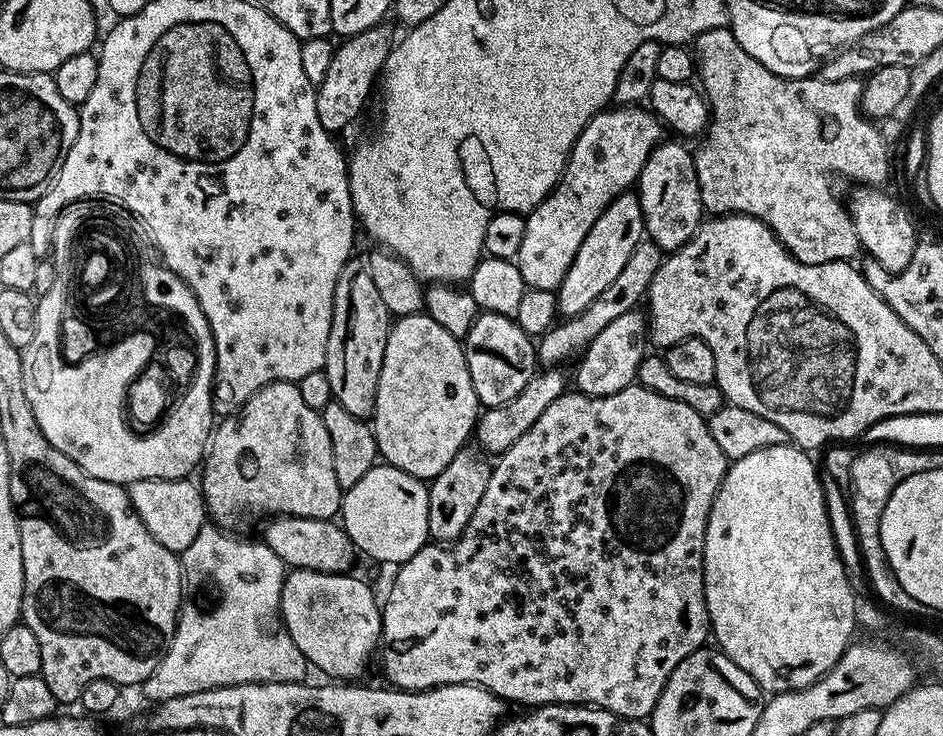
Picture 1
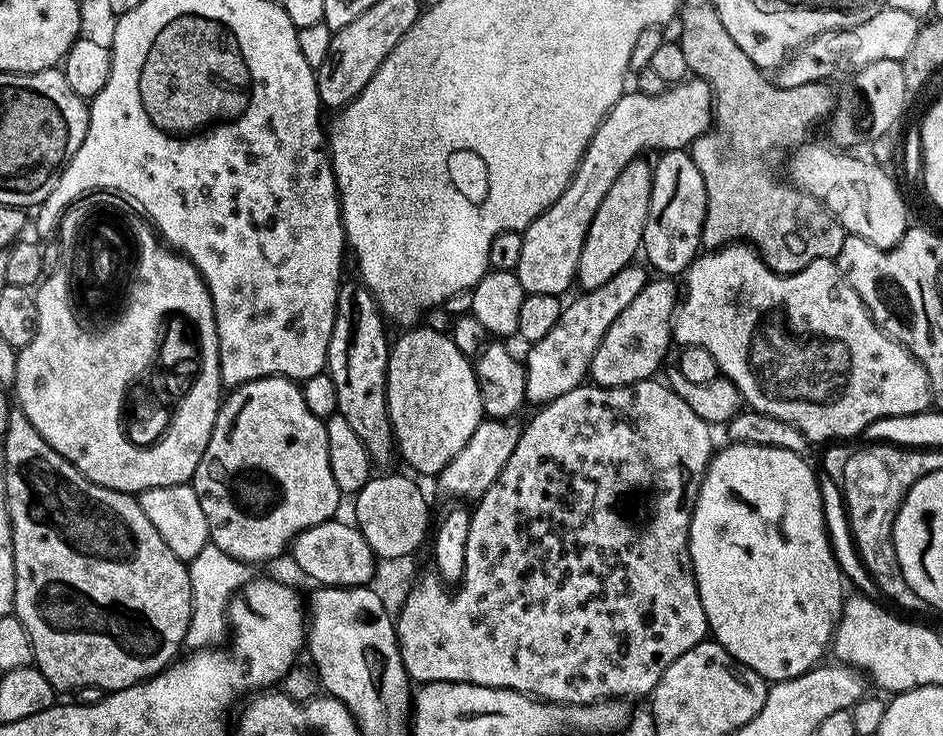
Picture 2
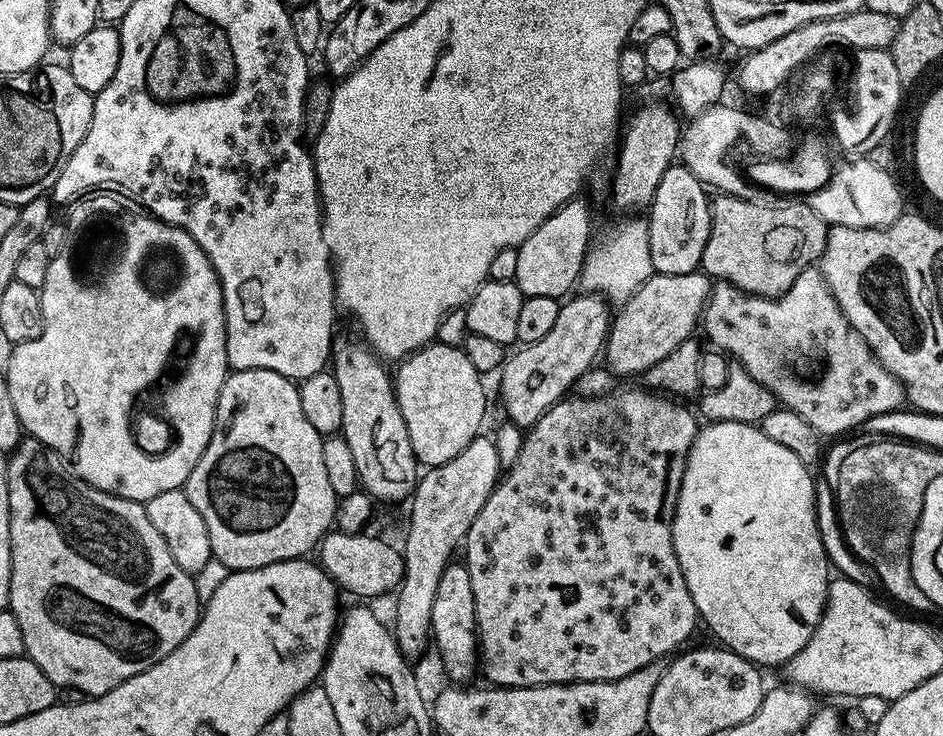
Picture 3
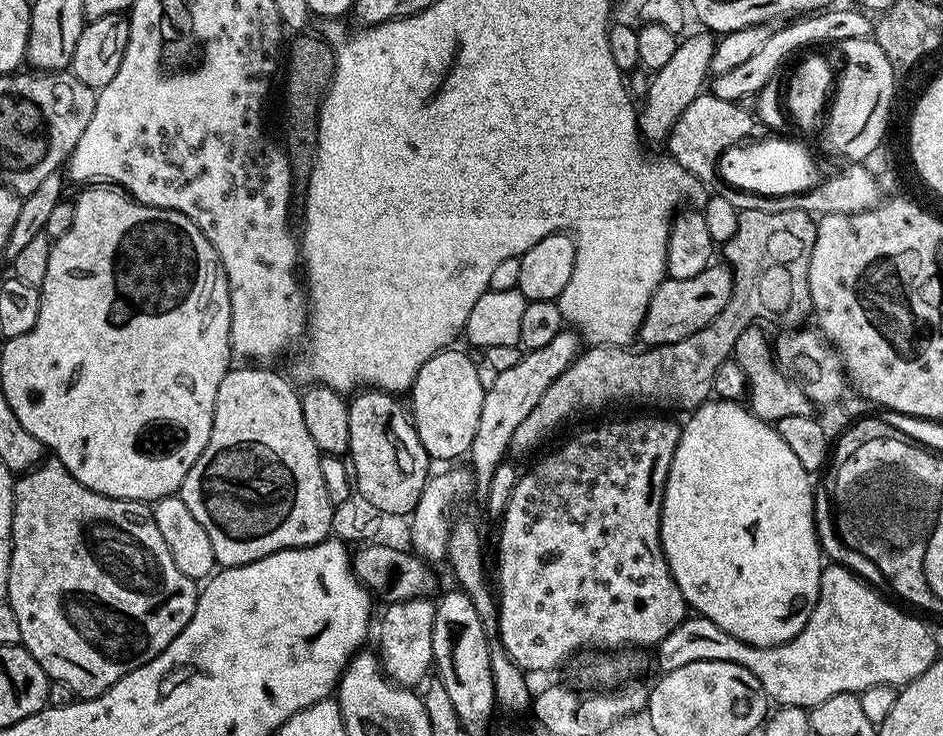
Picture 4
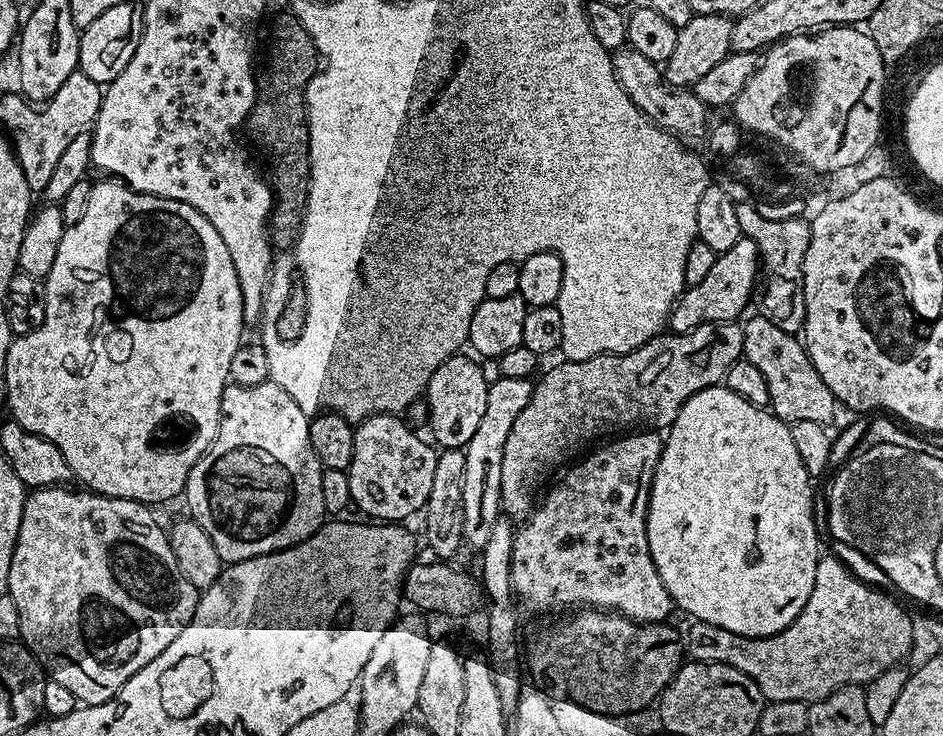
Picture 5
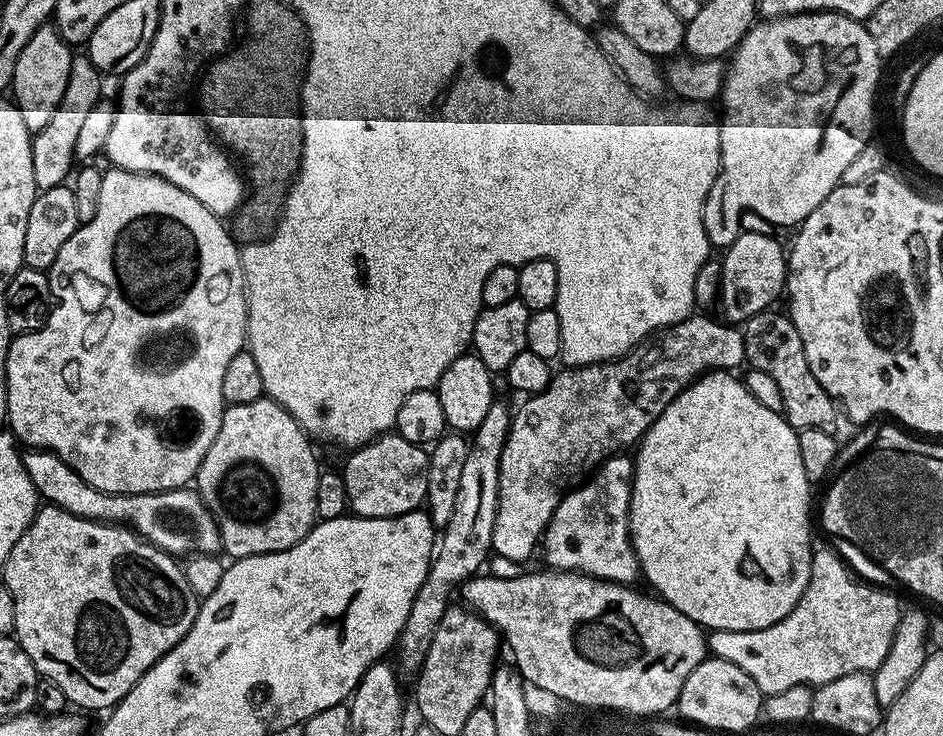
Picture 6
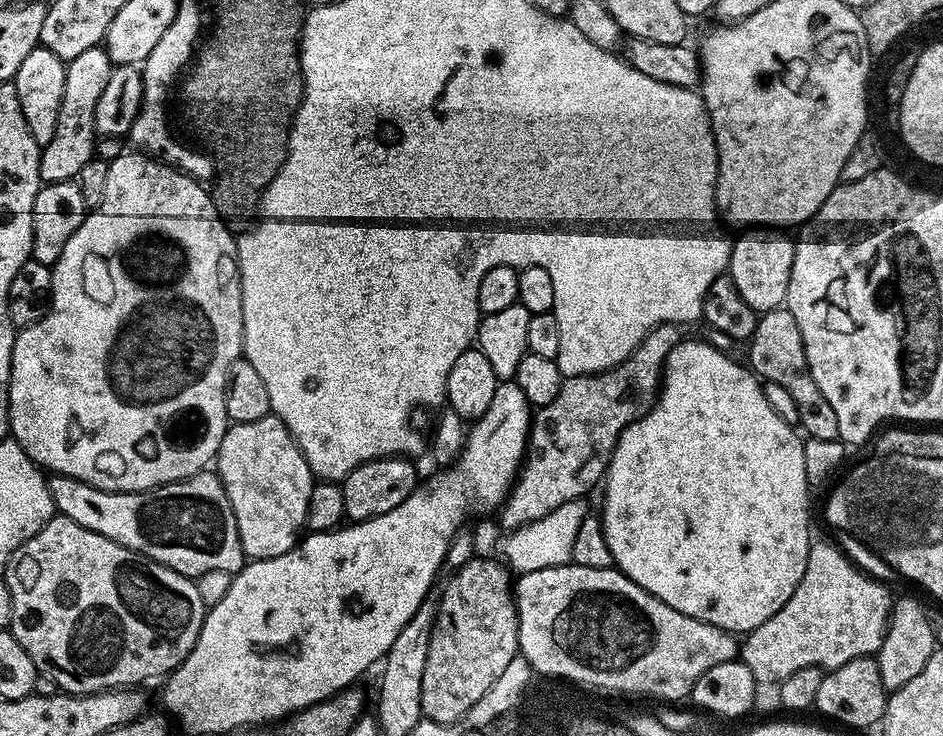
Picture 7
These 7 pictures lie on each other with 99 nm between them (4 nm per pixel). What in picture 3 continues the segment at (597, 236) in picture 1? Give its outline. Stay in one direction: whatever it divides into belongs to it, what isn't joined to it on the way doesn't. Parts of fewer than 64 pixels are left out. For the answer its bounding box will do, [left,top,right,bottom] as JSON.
[612,103,682,214]

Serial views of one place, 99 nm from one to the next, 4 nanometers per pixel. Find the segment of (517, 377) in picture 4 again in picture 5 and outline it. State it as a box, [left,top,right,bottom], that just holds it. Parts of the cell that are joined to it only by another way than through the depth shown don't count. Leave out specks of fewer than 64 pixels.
[463,376,534,550]

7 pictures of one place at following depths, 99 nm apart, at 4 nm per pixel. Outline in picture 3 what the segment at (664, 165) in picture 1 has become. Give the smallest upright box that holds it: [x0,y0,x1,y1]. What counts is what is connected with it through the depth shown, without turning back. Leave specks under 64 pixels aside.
[646,163,712,274]

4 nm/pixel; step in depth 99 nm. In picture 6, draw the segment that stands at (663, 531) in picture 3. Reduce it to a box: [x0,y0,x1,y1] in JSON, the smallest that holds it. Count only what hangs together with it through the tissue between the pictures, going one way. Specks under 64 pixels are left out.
[542,455,641,586]

